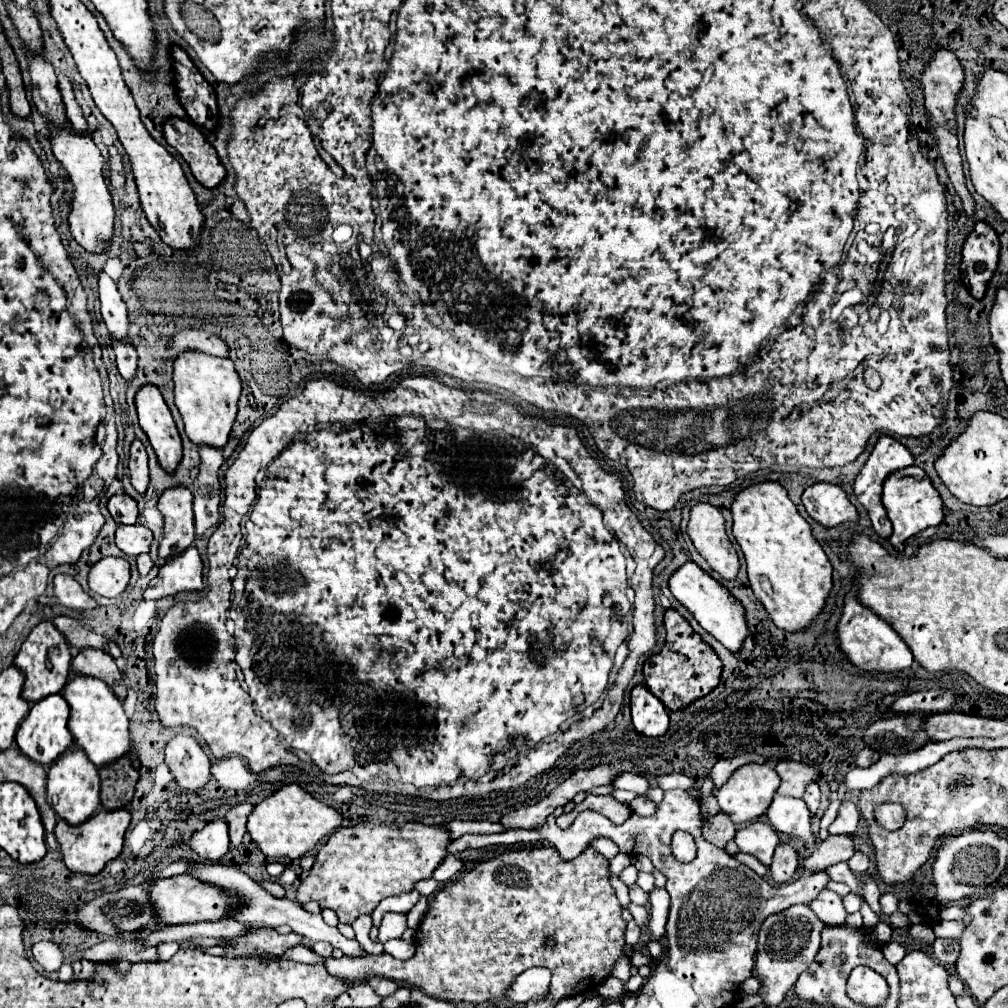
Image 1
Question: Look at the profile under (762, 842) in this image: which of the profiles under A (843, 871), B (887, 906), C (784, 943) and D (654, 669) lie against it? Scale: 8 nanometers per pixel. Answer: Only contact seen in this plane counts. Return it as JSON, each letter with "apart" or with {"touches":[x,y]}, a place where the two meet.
{"A":"apart","B":"apart","C":"apart","D":"apart"}

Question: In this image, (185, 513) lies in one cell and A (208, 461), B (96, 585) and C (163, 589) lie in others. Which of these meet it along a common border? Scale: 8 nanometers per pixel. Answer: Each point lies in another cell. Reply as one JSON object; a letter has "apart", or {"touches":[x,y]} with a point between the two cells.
{"A":{"touches":[192,510]},"B":"apart","C":{"touches":[179,554]}}

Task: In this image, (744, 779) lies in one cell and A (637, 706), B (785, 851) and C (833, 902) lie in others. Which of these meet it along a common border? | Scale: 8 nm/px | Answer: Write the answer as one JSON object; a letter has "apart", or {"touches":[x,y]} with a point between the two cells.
{"A":"apart","B":"apart","C":"apart"}

